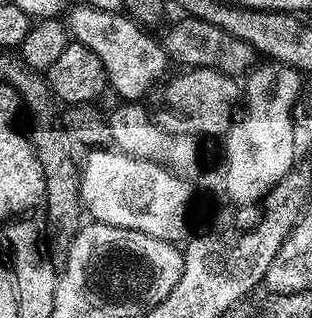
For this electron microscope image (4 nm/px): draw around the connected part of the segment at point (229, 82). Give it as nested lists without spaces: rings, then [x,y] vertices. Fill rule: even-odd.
[[[196,67],[184,70],[184,75],[179,75],[163,91],[163,104],[159,112],[155,111],[153,118],[155,123],[168,132],[181,136],[196,137],[195,135],[219,135],[226,136],[231,124],[237,118],[237,108],[241,103],[241,87],[234,78],[223,72],[214,71],[211,68]]]

